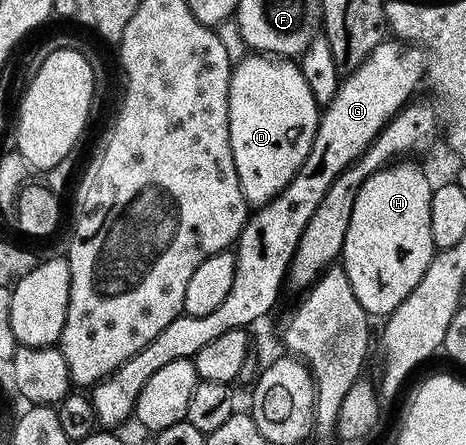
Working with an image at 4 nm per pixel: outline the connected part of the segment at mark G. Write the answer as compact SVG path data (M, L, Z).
M386 38L376 46L376 50L372 50L372 54L368 54L368 58L355 72L349 73L339 83L336 94L330 99L329 104L321 109L318 117L318 129L314 135L312 146L308 150L308 158L304 158L300 170L294 175L292 182L288 182L286 189L279 196L275 196L269 204L263 204L257 210L249 213L247 222L242 227L241 234L238 235L232 290L228 290L228 298L224 298L224 302L220 302L220 306L216 310L212 310L212 314L177 316L175 320L168 322L168 326L164 326L164 330L160 330L160 334L156 334L156 338L152 338L152 342L148 342L148 346L144 346L144 350L132 354L132 358L128 358L128 362L121 364L111 376L105 376L103 380L99 380L89 389L88 397L94 408L95 421L103 429L117 429L117 424L122 424L126 419L134 416L134 407L140 398L140 390L144 390L144 382L148 382L148 378L152 378L152 374L156 374L156 370L160 370L160 366L168 366L168 362L173 360L193 358L200 350L204 350L204 346L208 346L208 342L220 338L220 334L228 334L228 330L237 328L249 329L249 324L264 319L277 306L278 295L282 292L282 284L284 288L284 281L287 279L294 251L300 242L300 234L304 230L304 226L308 226L308 218L312 218L312 213L316 211L320 198L324 198L324 194L328 194L328 186L332 186L334 179L345 168L355 164L366 153L370 143L384 131L387 122L411 103L413 96L410 95L417 90L418 83L426 80L427 63L428 53L425 48L419 48L416 44L407 44L405 40Z

